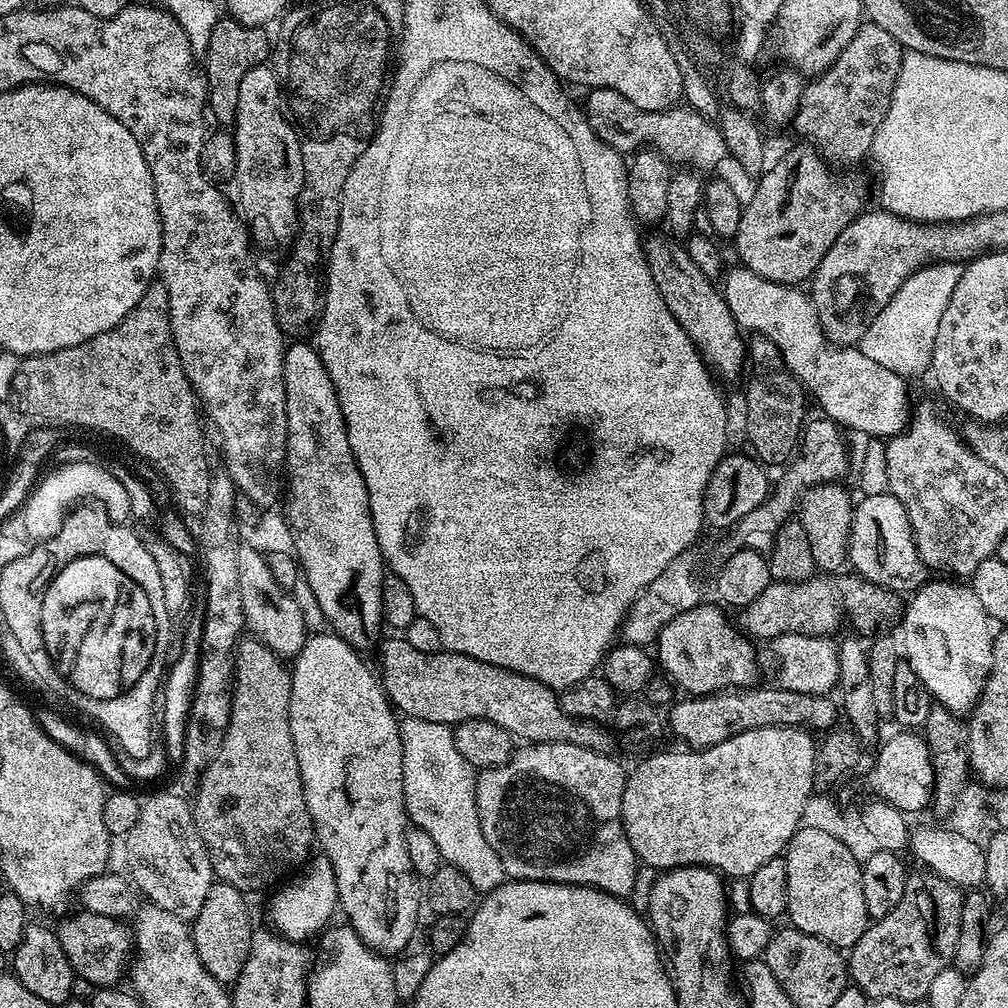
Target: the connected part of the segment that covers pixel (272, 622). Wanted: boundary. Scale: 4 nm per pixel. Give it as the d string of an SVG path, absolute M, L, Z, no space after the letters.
M240 546L238 552L238 582L242 590L242 610L247 631L265 644L274 655L295 658L306 639L302 611L291 591L277 583L269 557L263 551Z

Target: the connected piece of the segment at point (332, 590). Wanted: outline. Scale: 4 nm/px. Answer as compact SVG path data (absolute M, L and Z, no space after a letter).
M304 342L289 343L284 349L284 401L286 402L286 422L288 423L288 437L286 438L287 522L293 532L294 556L298 561L299 571L302 573L302 577L304 577L306 582L310 584L310 589L314 592L314 596L318 600L318 606L321 607L325 621L330 625L331 631L335 632L337 636L342 637L351 648L355 648L357 652L364 654L367 653L366 650L371 646L372 640L377 639L376 641L379 641L381 639L380 628L382 629L382 621L384 618L382 584L384 583L384 577L386 575L384 555L380 553L380 547L374 534L374 522L370 514L370 498L366 490L366 481L364 481L362 474L358 470L358 460L354 458L354 454L350 450L350 438L346 434L346 422L344 421L344 415L338 402L336 387L330 378L330 374L326 370L326 366L322 362L319 351L317 351L313 345L311 348L308 344L300 343Z

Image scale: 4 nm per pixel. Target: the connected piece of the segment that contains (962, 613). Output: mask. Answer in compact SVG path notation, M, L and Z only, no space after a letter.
M948 578L936 579L940 580L929 579L921 584L907 597L903 605L904 621L900 624L901 630L904 631L902 656L911 664L914 674L920 679L923 691L930 693L933 701L951 708L957 714L968 714L976 707L976 701L980 699L984 684L988 681L988 674L992 671L994 628L991 628L993 625L982 602L978 602L967 583L953 582Z

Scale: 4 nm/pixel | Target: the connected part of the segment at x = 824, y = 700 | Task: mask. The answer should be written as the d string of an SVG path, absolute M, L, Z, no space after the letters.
M763 684L753 685L751 688L727 688L720 689L718 692L708 693L705 696L686 696L684 700L677 699L670 707L670 714L666 716L673 732L686 743L689 747L701 749L710 745L717 744L720 741L728 740L729 737L738 732L744 732L750 728L772 727L774 725L794 725L796 727L807 727L815 731L821 732L831 729L838 714L840 715L839 707L829 695L806 695L798 694L797 691L790 691L788 688L773 686L766 688Z

